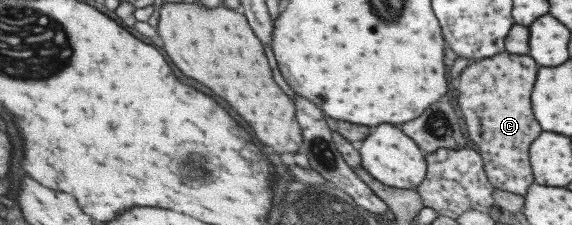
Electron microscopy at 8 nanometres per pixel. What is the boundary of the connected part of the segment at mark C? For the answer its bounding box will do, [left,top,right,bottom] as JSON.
[457,50,541,197]

